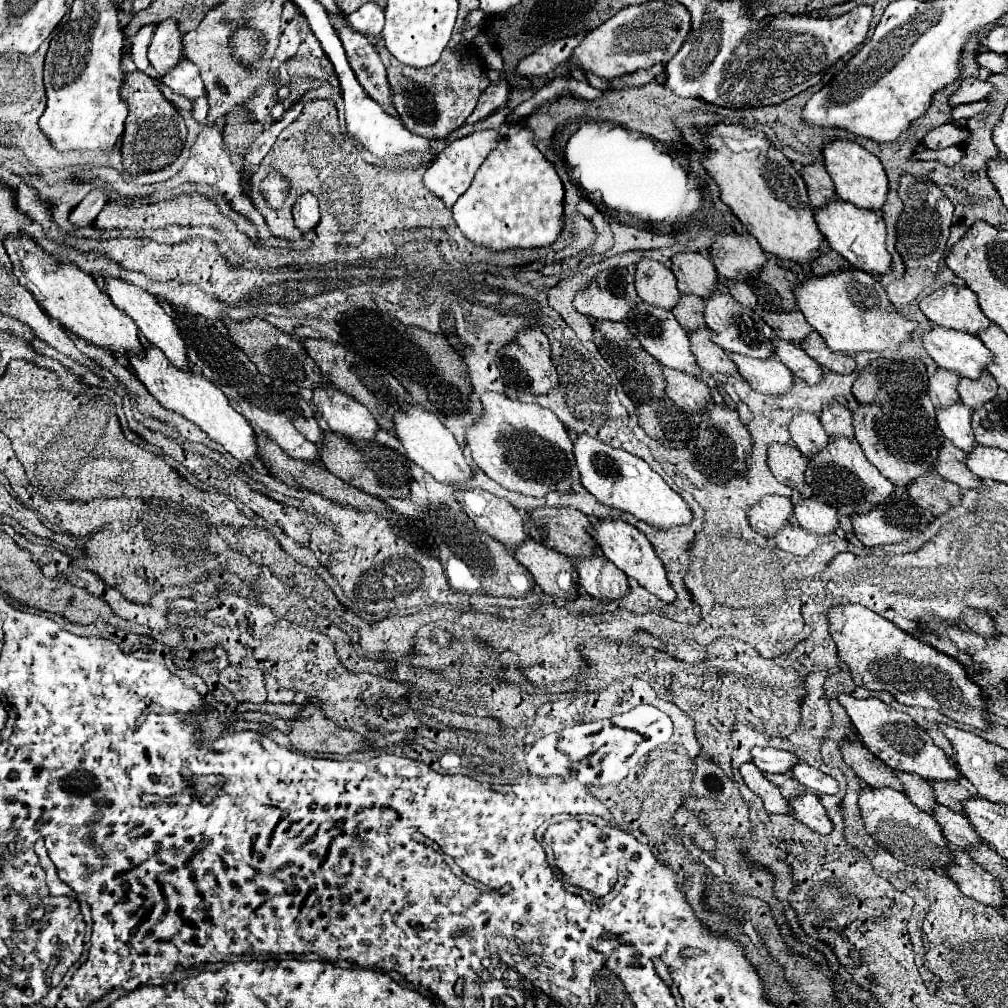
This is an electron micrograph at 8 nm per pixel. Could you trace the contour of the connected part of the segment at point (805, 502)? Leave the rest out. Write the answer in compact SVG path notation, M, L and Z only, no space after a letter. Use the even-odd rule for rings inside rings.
M802 498L794 504L794 518L804 530L816 534L830 534L838 528L836 510L818 502L816 498Z

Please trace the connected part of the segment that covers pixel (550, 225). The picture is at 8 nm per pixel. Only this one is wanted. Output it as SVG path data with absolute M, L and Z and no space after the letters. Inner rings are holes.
M518 128L514 134L508 134L500 140L498 148L490 152L484 164L478 168L472 186L458 198L454 204L454 220L468 240L474 244L490 246L492 250L508 248L538 248L552 244L562 232L562 182L556 174L556 168L544 160L542 152L532 144L534 134L528 128Z

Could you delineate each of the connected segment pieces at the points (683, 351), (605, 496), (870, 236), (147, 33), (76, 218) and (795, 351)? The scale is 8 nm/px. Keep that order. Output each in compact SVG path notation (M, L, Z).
M636 302L636 308L632 308L632 312L628 314L628 320L624 320L624 324L632 332L632 336L642 344L642 348L648 354L652 354L660 364L688 372L692 376L698 376L696 358L690 352L688 334L686 334L686 330L682 330L682 326L678 324L678 320L674 318L674 314L670 310L656 308L656 306L646 304L646 302Z
M578 434L574 438L574 458L580 470L582 486L594 494L602 504L612 506L622 512L630 512L636 518L658 526L658 528L672 528L692 522L692 514L688 504L676 494L644 460L626 450L612 448L602 440L596 440L588 434Z
M840 198L830 200L826 206L820 206L814 210L816 222L824 238L828 240L830 248L836 250L840 256L844 256L854 268L864 270L868 274L886 274L890 272L890 254L884 246L884 220L878 212L856 208L854 204L848 204Z
M149 24L141 28L136 34L136 38L132 40L132 48L130 48L130 52L132 52L132 58L134 58L134 62L136 62L136 66L138 66L138 70L142 70L142 72L146 72L148 70L148 66L150 66L150 62L148 62L148 58L146 58L146 50L148 50L148 46L150 46L150 38L153 37L155 25Z
M94 188L70 214L70 220L74 226L88 226L94 222L94 218L100 214L100 210L108 204L108 196L104 188Z
M776 338L776 356L780 362L790 368L790 372L808 384L818 384L822 378L822 366L816 364L798 344Z

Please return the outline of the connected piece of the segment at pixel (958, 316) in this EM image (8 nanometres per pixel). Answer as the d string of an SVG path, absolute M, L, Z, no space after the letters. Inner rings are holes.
M944 286L920 300L922 314L940 326L976 334L990 326L990 320L978 308L976 294L966 286Z

